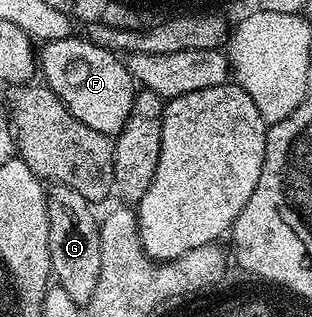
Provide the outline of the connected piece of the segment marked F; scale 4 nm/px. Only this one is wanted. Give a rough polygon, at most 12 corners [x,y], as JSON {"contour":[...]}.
{"contour":[[86,37],[44,42],[42,82],[69,113],[117,136],[137,84]]}

